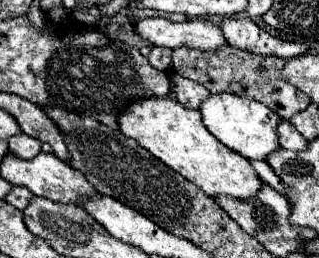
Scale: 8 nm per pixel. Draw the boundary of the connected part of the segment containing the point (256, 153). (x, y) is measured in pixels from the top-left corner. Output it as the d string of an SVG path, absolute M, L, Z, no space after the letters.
M212 94L200 108L204 116L204 126L230 150L242 154L246 160L266 160L268 154L280 150L278 142L278 114L274 114L264 104L242 98L236 94Z

